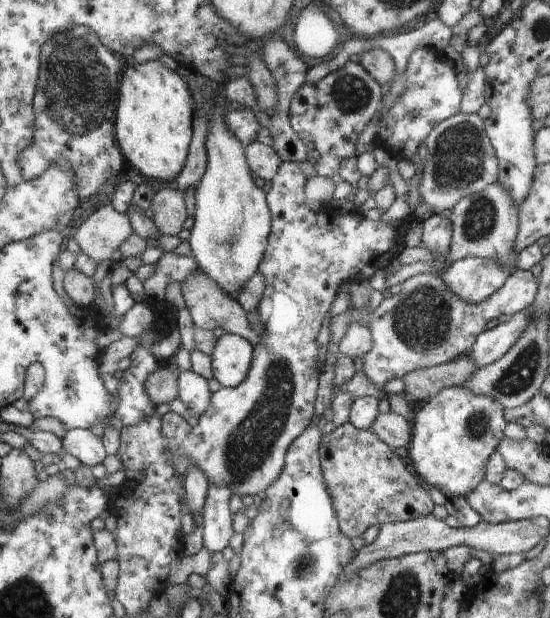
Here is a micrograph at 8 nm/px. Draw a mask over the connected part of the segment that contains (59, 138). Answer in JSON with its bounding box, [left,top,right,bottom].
[17,26,127,197]

